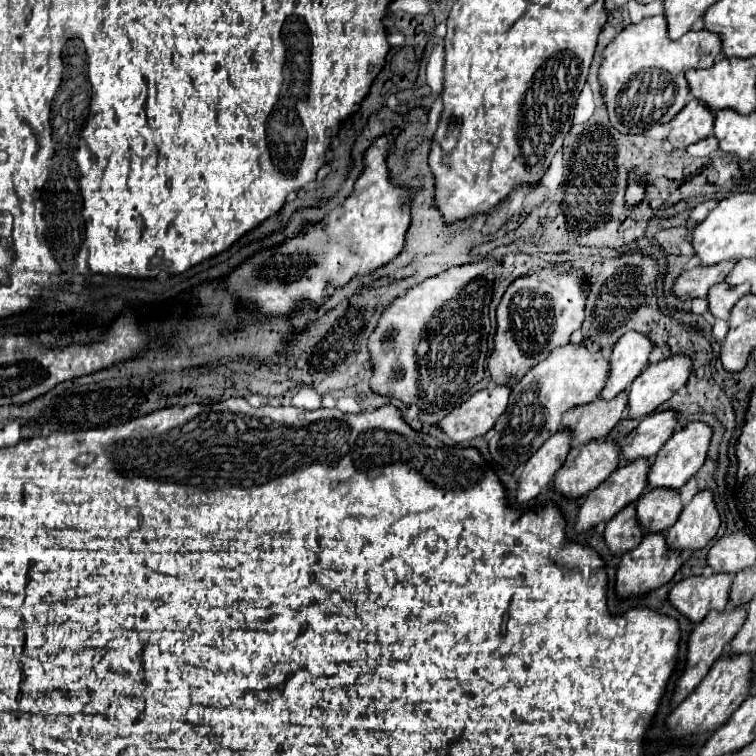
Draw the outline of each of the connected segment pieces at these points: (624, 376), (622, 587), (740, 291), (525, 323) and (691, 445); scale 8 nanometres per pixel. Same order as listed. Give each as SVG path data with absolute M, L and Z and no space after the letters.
M636 331L622 335L608 357L610 371L600 397L612 399L618 393L626 391L626 387L630 387L630 383L646 369L650 353L650 341L644 335L638 335Z
M646 533L644 539L640 541L640 545L634 551L628 551L626 555L622 555L622 559L620 559L620 565L616 571L616 595L620 599L646 595L650 591L666 585L678 569L680 569L680 553L670 551L670 547L666 547L662 533Z
M718 283L714 287L710 287L706 299L708 299L708 311L716 317L716 319L728 319L730 309L734 307L734 303L744 297L750 291L750 287L738 285L738 287L726 287L726 283Z
M544 267L532 275L516 279L504 293L496 311L498 331L494 337L494 353L488 361L492 381L496 385L514 387L532 365L546 359L552 349L566 345L570 335L582 325L584 301L586 285L576 271L556 273L554 269Z
M690 423L688 427L676 431L672 435L672 439L666 441L666 445L662 447L662 451L658 451L658 455L652 459L650 471L648 471L648 489L680 489L706 461L706 453L708 453L708 443L710 443L712 431L706 423Z

